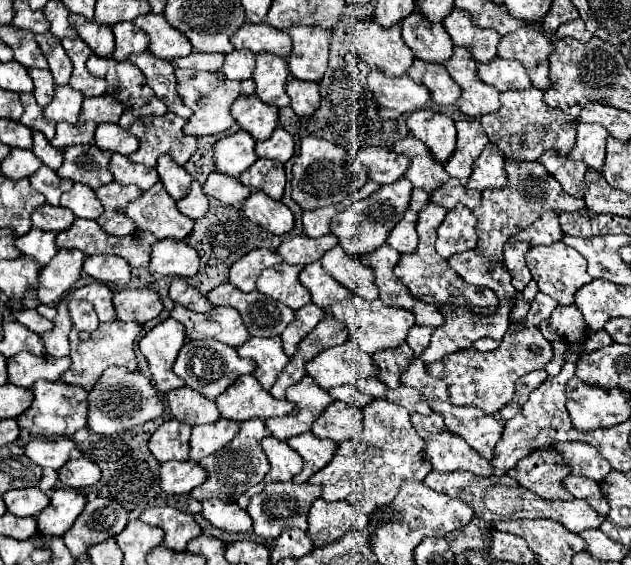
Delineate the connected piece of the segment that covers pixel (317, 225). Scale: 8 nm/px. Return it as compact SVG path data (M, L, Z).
M324 206L318 210L308 210L302 216L304 222L304 232L310 238L320 238L326 232L330 232L330 220L338 212L338 206Z

